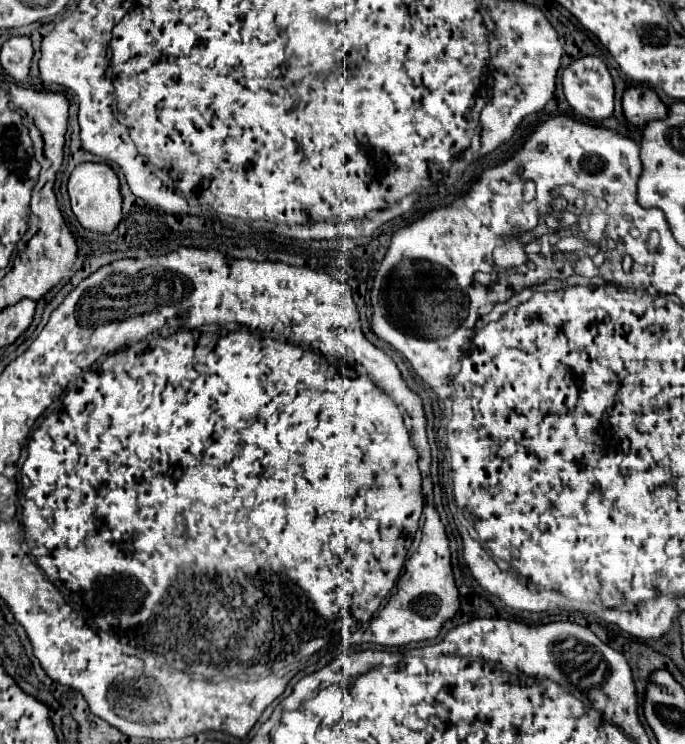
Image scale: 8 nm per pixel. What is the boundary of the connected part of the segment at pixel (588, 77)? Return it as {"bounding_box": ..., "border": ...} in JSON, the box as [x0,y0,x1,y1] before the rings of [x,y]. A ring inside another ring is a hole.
{"bounding_box":[562,56,614,122],"border":[[[586,56],[580,60],[574,60],[562,74],[562,86],[568,104],[572,110],[590,122],[600,122],[604,118],[610,118],[614,112],[614,84],[612,76],[606,68],[606,64],[596,56]]]}

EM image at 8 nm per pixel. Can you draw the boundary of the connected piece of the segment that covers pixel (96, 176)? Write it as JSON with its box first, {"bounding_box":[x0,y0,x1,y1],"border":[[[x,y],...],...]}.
{"bounding_box":[68,164,122,234],"border":[[[78,164],[68,180],[68,196],[74,216],[78,218],[80,226],[98,232],[98,234],[110,234],[122,220],[122,196],[120,196],[120,184],[114,174],[114,170],[106,164]]]}

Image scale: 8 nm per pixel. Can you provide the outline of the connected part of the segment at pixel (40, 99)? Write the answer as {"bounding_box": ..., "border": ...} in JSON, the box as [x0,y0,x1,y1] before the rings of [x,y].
{"bounding_box":[10,86,68,174],"border":[[[10,86],[10,100],[28,116],[44,140],[44,158],[50,160],[48,174],[56,174],[62,164],[64,134],[68,128],[68,100],[58,92],[34,92]]]}

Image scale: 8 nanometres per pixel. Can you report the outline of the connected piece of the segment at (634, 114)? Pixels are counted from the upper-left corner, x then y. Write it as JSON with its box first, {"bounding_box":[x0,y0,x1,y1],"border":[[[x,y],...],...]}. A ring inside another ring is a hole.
{"bounding_box":[622,86,668,128],"border":[[[648,86],[626,88],[622,98],[622,108],[624,108],[626,120],[638,128],[646,126],[652,120],[664,120],[668,114],[658,94]]]}

